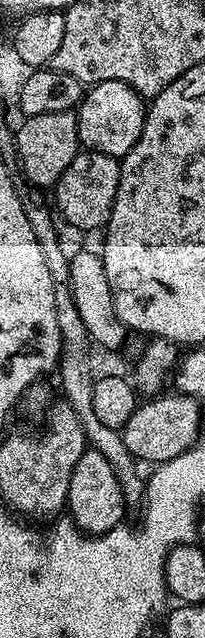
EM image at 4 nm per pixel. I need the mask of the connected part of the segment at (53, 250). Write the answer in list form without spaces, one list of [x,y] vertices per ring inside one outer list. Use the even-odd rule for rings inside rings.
[[[29,192],[25,194],[23,201],[27,212],[27,224],[31,224],[31,232],[35,232],[35,240],[43,252],[43,260],[47,260],[47,272],[51,272],[51,280],[55,288],[55,320],[59,320],[59,332],[61,333],[61,360],[59,363],[59,375],[61,374],[61,390],[65,393],[64,401],[79,416],[79,424],[83,424],[85,441],[90,447],[99,452],[107,459],[107,464],[115,468],[115,478],[119,480],[119,488],[125,497],[126,507],[140,507],[145,501],[146,475],[137,471],[139,462],[127,450],[121,430],[107,428],[107,424],[101,423],[95,417],[95,384],[97,378],[93,374],[93,358],[89,355],[91,339],[87,328],[83,328],[83,319],[79,316],[79,308],[75,308],[75,300],[71,296],[69,287],[69,259],[70,255],[65,254],[61,242],[57,239],[57,226],[53,223],[55,214],[52,209],[45,207],[44,193]]]

